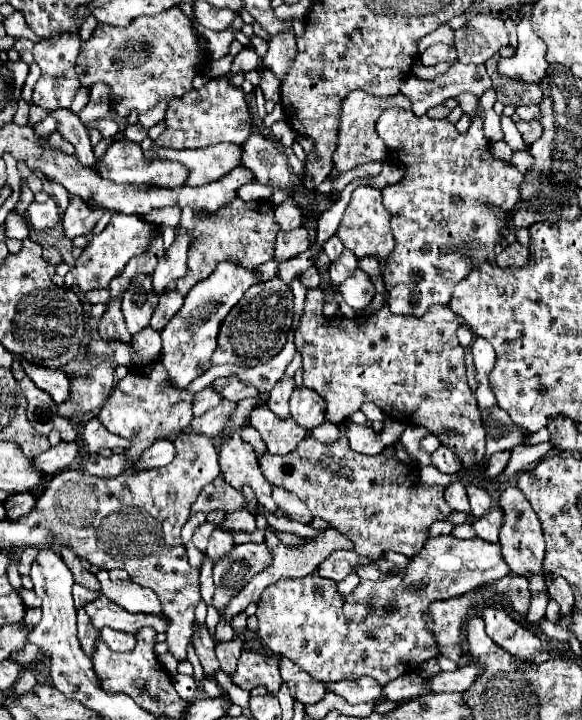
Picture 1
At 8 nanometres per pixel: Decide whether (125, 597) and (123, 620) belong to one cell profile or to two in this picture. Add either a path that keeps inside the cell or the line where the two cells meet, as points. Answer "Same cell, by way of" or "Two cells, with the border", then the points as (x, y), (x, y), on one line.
Two cells, with the border (100, 595), (106, 596), (112, 603), (130, 613), (156, 614), (161, 617)

